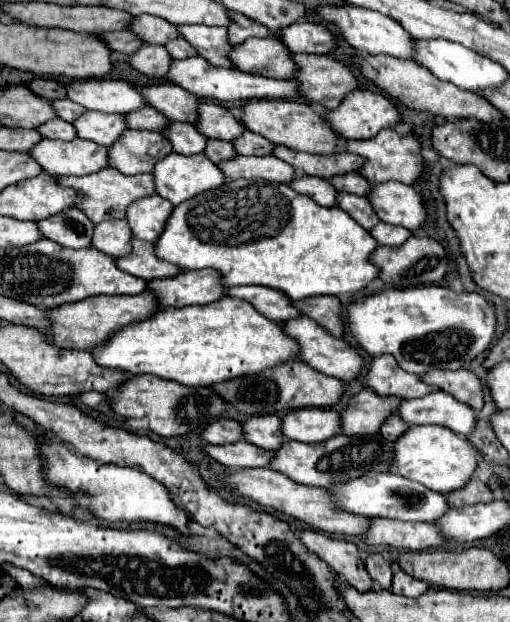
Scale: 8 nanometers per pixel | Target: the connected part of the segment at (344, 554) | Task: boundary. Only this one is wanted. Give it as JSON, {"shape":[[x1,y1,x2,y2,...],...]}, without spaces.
{"shape":[[302,530,300,532,300,540,304,542,304,546,318,554,340,578,344,578,348,584,352,584,356,590,366,592,372,588,372,580,364,568,364,562,360,560,358,548,356,544,348,542,348,540,334,540,330,536,326,536,324,532,318,530]]}

